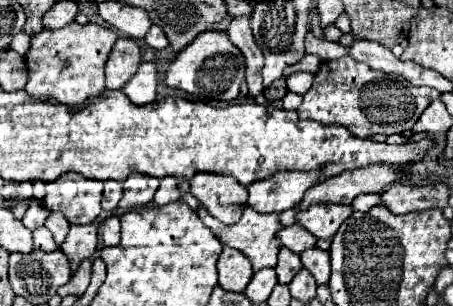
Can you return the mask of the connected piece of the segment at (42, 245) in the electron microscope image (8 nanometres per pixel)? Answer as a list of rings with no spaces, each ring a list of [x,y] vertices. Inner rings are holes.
[[[46,227],[34,229],[34,247],[36,249],[42,249],[42,251],[54,251],[56,249],[56,243],[52,239],[52,233]]]

